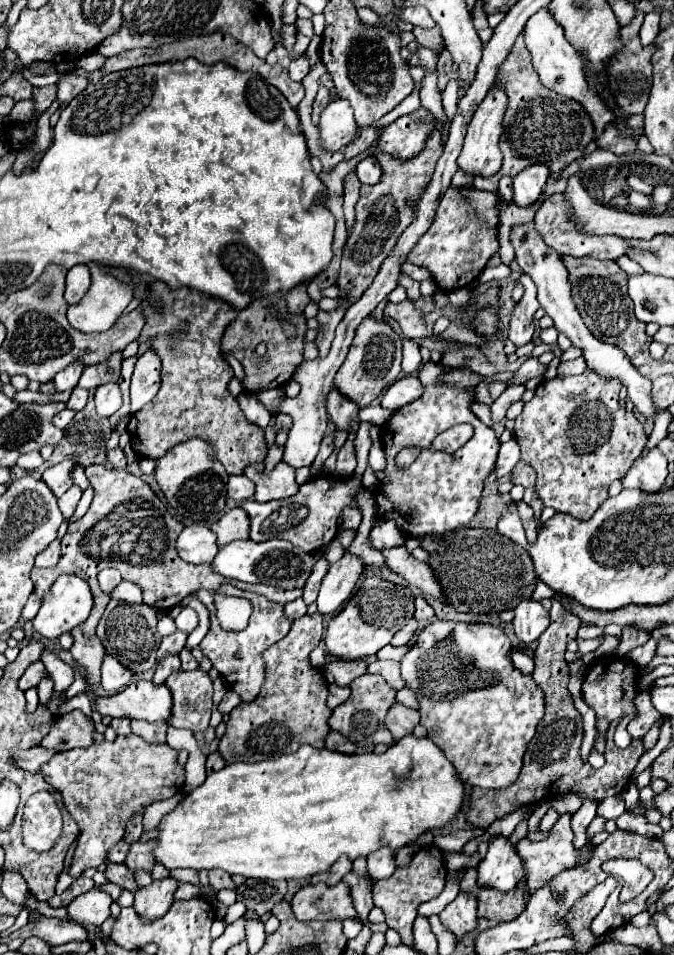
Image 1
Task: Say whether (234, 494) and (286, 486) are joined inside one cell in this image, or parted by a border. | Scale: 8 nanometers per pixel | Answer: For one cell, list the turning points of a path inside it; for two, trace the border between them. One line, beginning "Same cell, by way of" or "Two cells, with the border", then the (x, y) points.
Two cells, with the border (244, 474), (249, 480), (252, 480), (255, 483), (254, 499)

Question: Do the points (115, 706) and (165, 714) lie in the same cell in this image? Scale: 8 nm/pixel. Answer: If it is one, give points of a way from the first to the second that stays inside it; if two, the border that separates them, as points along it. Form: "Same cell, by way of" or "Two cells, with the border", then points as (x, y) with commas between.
Same cell, by way of (140, 704)

